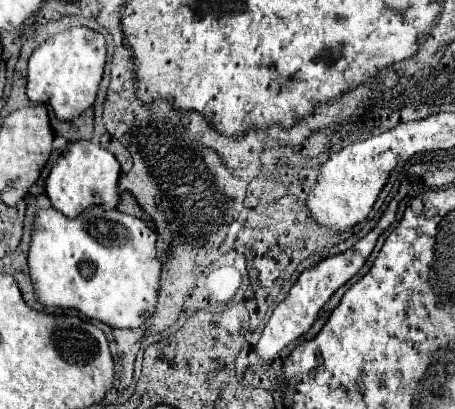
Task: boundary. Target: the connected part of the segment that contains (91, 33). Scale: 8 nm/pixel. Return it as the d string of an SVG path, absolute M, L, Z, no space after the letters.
M71 28L51 36L29 58L27 96L35 104L53 108L57 120L73 120L93 106L105 66L105 36L89 28Z

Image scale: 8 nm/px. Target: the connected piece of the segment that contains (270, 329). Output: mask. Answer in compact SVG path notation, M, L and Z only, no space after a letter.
M377 228L371 230L371 232L369 232L365 238L361 238L351 250L347 250L347 252L343 252L343 254L337 254L337 256L331 256L331 258L325 258L325 260L321 260L315 268L309 268L309 270L305 270L305 272L299 276L299 280L293 284L289 296L273 310L273 316L271 316L269 322L265 324L265 330L263 330L263 334L261 334L261 338L259 338L257 346L255 346L261 360L265 360L265 362L275 360L275 358L279 356L279 352L281 352L285 346L289 346L291 342L299 340L299 338L313 326L313 322L315 322L319 310L323 308L323 304L327 304L327 300L329 300L347 280L351 280L351 278L361 270L361 266L363 266L365 260L369 258L369 254L371 254L371 250L373 250L373 246L375 246L375 242L377 242L377 238L379 238L381 232L383 232L383 230L377 230Z

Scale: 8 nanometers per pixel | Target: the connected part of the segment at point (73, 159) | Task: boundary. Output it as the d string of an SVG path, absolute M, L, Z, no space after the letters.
M77 140L67 144L65 152L51 166L51 172L45 180L45 192L53 208L69 218L75 218L89 206L101 206L105 210L111 210L117 206L119 200L117 192L119 174L121 174L119 162L109 150L101 148L91 140Z

